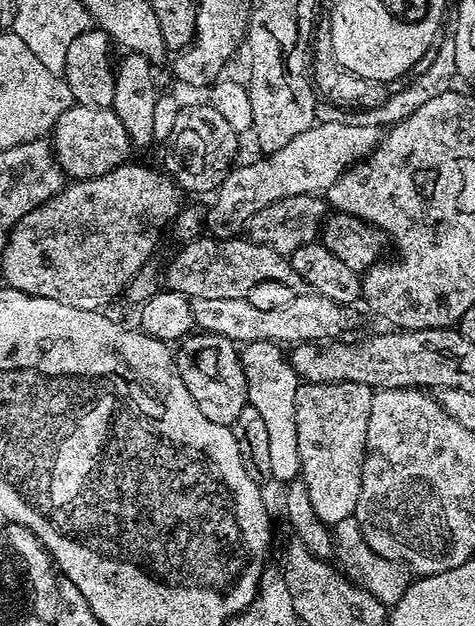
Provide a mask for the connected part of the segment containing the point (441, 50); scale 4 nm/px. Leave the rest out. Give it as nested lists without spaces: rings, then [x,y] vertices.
[[[447,34],[447,37],[445,36],[446,35],[438,41],[433,55],[426,61],[426,64],[428,63],[427,69],[425,69],[424,72],[416,71],[406,83],[399,86],[404,86],[404,88],[399,88],[396,92],[394,89],[394,91],[385,98],[385,102],[381,102],[381,106],[348,111],[346,108],[338,108],[336,104],[319,102],[315,105],[316,121],[320,124],[324,124],[325,122],[337,122],[341,126],[349,126],[350,124],[353,126],[377,126],[381,130],[386,130],[390,128],[392,124],[399,124],[405,118],[409,118],[409,114],[421,110],[421,106],[425,106],[425,102],[430,102],[432,98],[438,98],[441,94],[452,91],[454,84],[451,83],[456,83],[457,80],[457,73],[455,71],[457,50],[455,49],[454,35]]]

